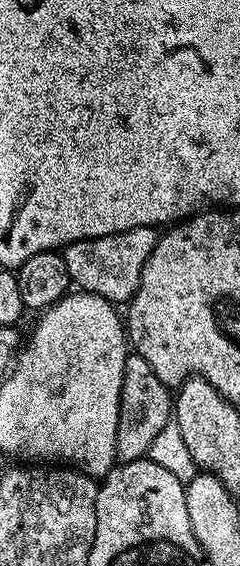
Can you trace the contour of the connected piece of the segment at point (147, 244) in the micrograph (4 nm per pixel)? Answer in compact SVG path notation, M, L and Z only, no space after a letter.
M139 226L101 238L83 238L63 247L66 272L70 272L72 286L86 294L97 294L113 304L131 302L142 280L142 268L150 260L158 237L157 227Z

